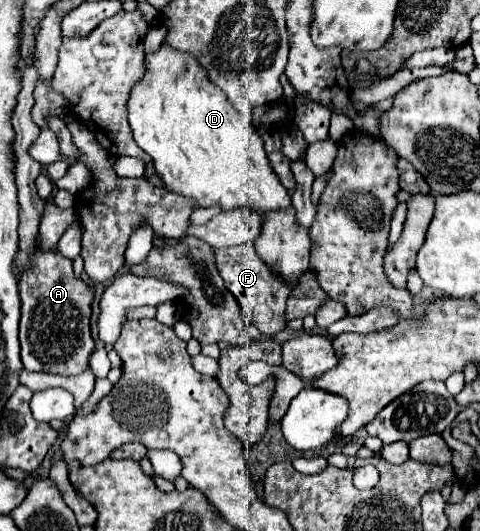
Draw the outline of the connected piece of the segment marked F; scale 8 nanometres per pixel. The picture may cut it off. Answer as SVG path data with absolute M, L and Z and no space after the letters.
M236 245L226 249L216 249L218 271L226 283L226 289L238 299L242 307L242 317L248 323L254 323L264 335L276 335L286 329L286 299L288 287L282 279L274 277L266 263L256 255L254 245Z

